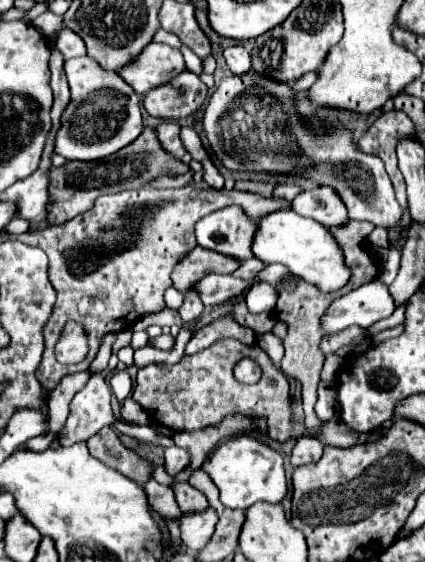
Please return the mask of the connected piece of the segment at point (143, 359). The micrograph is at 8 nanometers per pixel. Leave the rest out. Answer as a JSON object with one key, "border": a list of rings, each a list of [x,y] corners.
{"border":[[[188,326],[180,328],[180,334],[174,338],[174,346],[170,350],[156,350],[150,346],[138,348],[134,352],[134,362],[138,368],[148,364],[176,364],[184,354],[184,344],[188,342],[188,336],[192,336],[192,330]]]}

